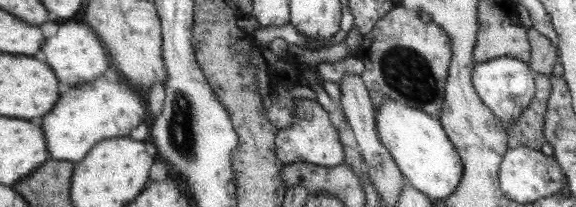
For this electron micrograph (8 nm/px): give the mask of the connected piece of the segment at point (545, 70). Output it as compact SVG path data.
M527 28L527 33L533 44L530 66L537 74L551 75L554 65L559 62L559 48L548 39L548 36L534 28Z

